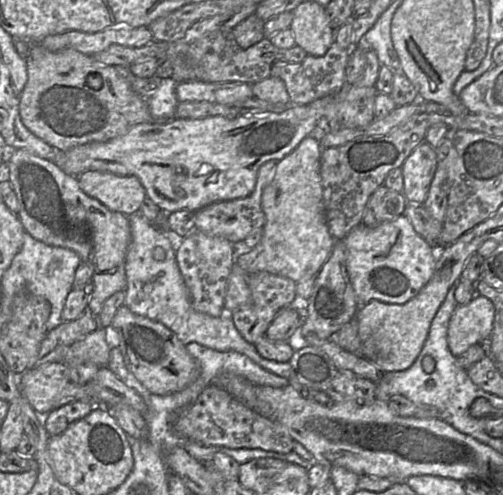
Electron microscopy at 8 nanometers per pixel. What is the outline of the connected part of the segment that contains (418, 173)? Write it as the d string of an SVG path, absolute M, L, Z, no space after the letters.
M422 142L407 157L401 166L403 194L407 202L414 205L423 205L437 165L437 151L427 142Z

